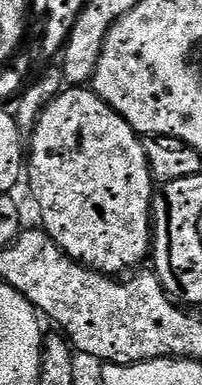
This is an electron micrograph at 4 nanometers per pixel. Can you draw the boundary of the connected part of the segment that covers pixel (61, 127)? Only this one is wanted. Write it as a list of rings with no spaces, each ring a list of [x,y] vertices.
[[[63,89],[46,106],[35,126],[35,134],[28,141],[28,179],[32,192],[40,200],[46,233],[81,266],[99,270],[101,274],[122,276],[151,257],[156,183],[150,175],[143,139],[93,89]]]

